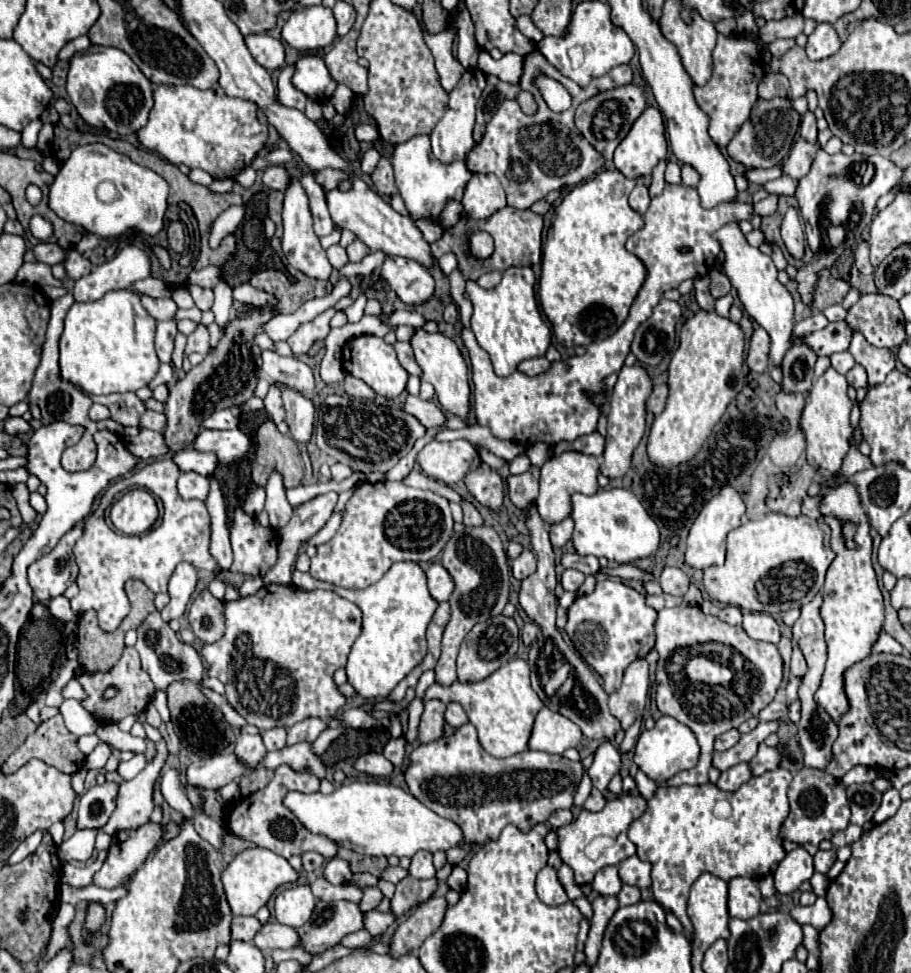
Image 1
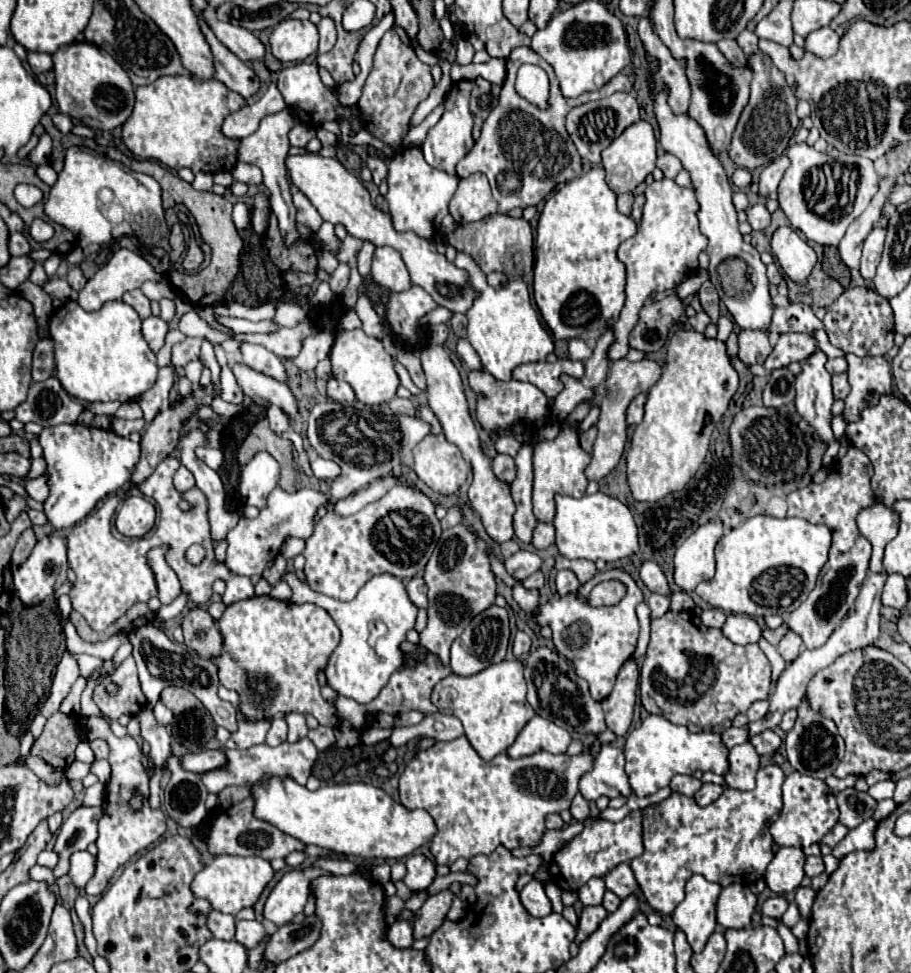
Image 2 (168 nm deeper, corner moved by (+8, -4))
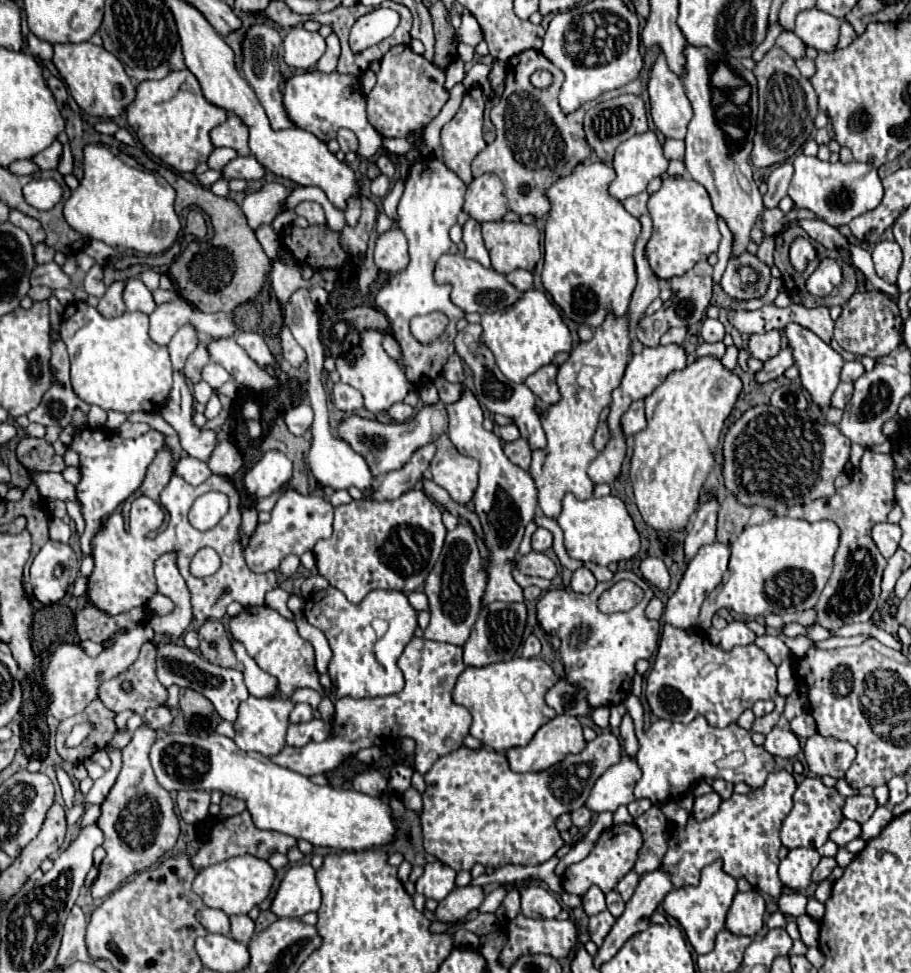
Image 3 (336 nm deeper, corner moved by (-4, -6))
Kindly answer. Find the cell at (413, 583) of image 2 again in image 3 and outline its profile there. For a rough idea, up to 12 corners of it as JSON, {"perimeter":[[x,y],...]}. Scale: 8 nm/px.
{"perimeter":[[413,591],[407,595],[409,603],[417,611],[427,611],[429,601],[423,591]]}

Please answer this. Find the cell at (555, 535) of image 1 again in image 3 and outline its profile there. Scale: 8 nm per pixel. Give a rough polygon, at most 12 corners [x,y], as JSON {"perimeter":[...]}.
{"perimeter":[[539,527],[533,533],[533,551],[547,551],[553,545],[553,535]]}

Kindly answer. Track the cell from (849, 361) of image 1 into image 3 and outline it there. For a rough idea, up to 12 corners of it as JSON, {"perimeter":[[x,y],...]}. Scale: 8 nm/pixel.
{"perimeter":[[847,361],[841,381],[857,381],[865,373],[859,361]]}

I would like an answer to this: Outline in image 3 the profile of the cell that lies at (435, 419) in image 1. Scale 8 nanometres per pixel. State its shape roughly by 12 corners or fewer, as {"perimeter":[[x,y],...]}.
{"perimeter":[[395,403],[387,413],[393,421],[407,421],[415,409]]}

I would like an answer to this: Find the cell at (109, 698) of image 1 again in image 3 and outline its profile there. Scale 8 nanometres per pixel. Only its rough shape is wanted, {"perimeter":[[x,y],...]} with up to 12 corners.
{"perimeter":[[155,645],[117,679],[101,685],[99,699],[115,713],[143,715],[161,707],[167,689],[153,675]]}

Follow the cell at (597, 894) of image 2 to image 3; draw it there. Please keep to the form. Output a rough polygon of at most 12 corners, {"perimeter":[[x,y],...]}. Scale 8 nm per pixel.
{"perimeter":[[593,885],[583,895],[587,915],[607,909],[605,893]]}

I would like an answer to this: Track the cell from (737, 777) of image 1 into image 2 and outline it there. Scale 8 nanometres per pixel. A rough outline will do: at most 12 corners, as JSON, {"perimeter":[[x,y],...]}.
{"perimeter":[[705,783],[697,793],[697,805],[705,807],[717,801],[723,787]]}

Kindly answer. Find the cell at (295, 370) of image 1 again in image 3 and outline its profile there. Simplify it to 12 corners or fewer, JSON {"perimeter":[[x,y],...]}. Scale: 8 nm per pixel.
{"perimeter":[[237,333],[235,341],[261,367],[273,367],[275,355],[257,333]]}

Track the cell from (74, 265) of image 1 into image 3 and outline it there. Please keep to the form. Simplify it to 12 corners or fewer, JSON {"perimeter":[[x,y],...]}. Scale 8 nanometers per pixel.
{"perimeter":[[93,265],[85,275],[89,295],[105,293],[101,265]]}

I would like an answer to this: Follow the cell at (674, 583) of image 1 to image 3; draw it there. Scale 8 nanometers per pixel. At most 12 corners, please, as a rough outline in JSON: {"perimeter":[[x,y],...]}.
{"perimeter":[[661,559],[641,561],[641,573],[657,589],[667,591],[671,577]]}

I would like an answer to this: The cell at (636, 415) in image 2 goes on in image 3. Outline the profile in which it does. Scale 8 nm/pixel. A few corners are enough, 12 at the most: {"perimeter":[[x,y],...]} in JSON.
{"perimeter":[[645,401],[631,403],[621,419],[625,435],[647,427]]}

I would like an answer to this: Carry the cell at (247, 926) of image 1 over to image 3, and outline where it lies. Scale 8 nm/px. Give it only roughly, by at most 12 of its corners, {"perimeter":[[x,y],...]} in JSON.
{"perimeter":[[201,909],[197,917],[211,933],[229,935],[231,921],[223,911]]}

